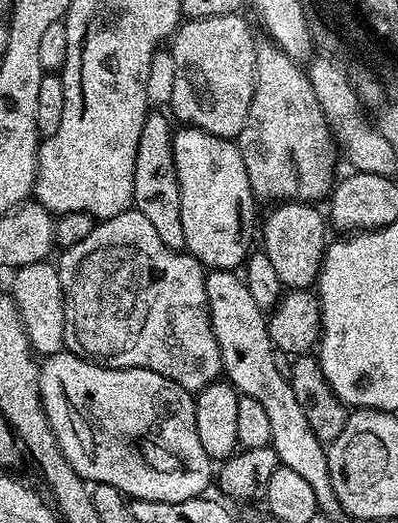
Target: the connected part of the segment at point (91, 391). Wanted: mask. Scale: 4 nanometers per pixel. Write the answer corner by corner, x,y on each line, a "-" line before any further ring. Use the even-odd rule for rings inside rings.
69,351
47,356
40,368
42,409
64,457
83,481
94,485
108,483
130,499
164,503
201,497
209,490
206,488
212,485
216,469
200,443
200,435
196,435
195,394
191,390
156,371
140,367
113,369

